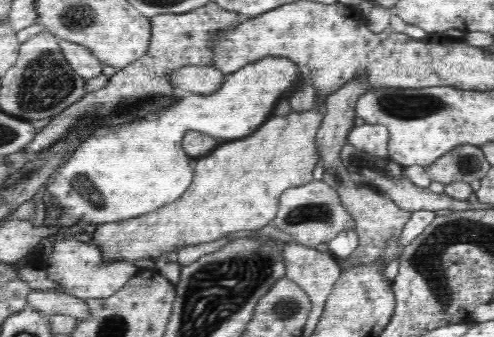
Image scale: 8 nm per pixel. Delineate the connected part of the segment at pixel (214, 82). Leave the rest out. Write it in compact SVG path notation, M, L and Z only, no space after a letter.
M182 66L166 74L174 88L188 90L190 94L212 94L224 84L226 74L212 66Z

